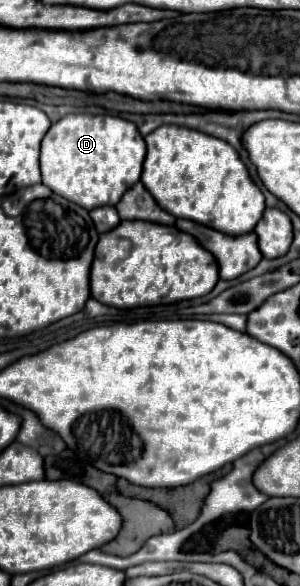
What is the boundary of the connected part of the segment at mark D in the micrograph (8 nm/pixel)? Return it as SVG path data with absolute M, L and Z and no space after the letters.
M68 114L50 126L42 140L42 184L86 210L116 206L126 188L140 180L146 144L138 128L116 116Z

